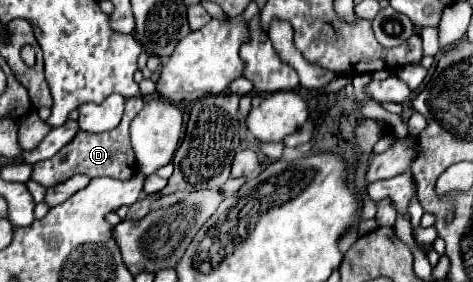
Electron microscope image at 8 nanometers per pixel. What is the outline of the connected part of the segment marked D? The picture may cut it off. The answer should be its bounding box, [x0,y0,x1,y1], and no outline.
[32,96,144,188]

